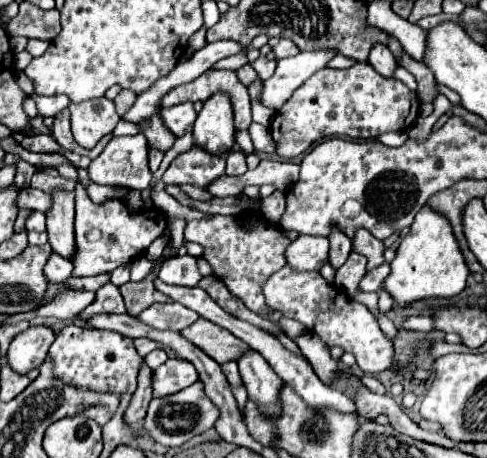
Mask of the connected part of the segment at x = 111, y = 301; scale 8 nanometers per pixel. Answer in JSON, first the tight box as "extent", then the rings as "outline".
{"extent":[78,282,126,318],"outline":[[[108,282],[108,284],[104,284],[102,290],[96,290],[94,302],[84,310],[84,316],[78,316],[78,318],[90,318],[90,316],[94,316],[98,312],[112,312],[112,314],[126,312],[122,294],[118,292],[118,286]]]}

